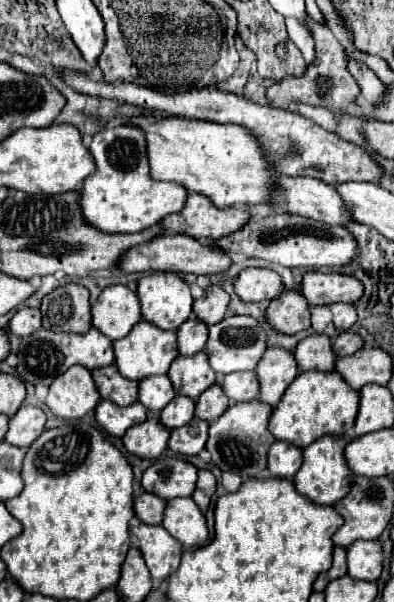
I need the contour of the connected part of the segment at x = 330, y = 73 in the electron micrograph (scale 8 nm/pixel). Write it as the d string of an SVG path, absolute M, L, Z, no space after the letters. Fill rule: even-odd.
M308 18L308 24L310 24L310 28L314 32L316 60L306 68L304 76L300 76L300 78L284 78L282 82L270 86L266 90L266 100L268 100L268 104L272 108L280 108L280 110L290 110L290 104L300 102L300 104L308 104L308 106L328 108L332 112L346 112L348 106L358 100L360 88L358 88L356 80L352 80L352 74L348 72L348 60L344 58L344 48L332 36L330 28L314 24L310 18Z

